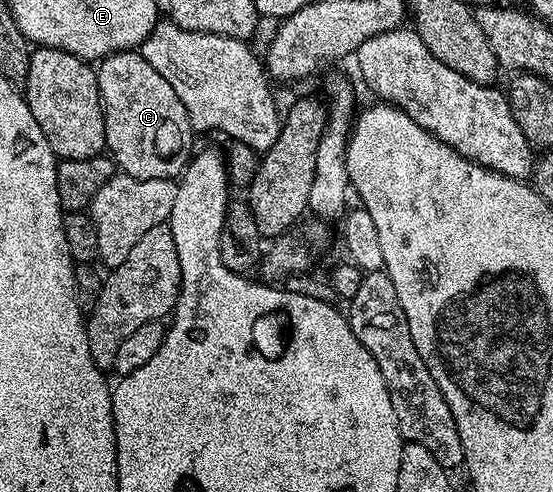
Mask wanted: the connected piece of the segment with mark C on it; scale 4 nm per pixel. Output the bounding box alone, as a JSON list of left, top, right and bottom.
[96,50,195,180]

